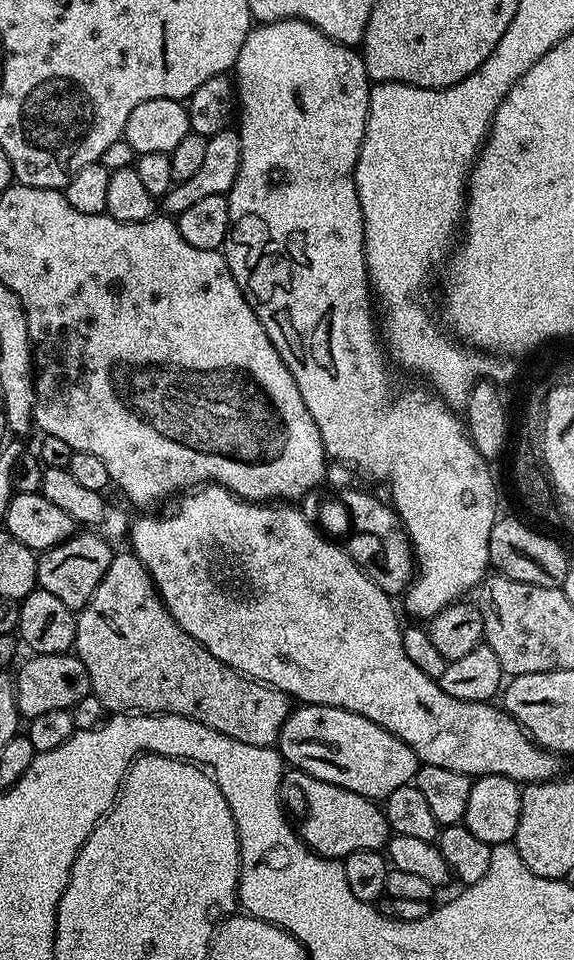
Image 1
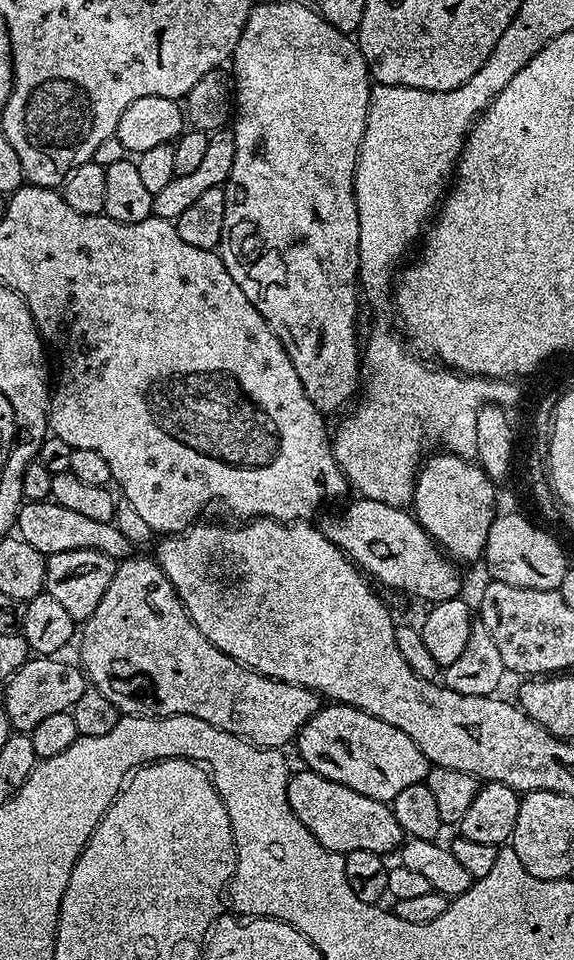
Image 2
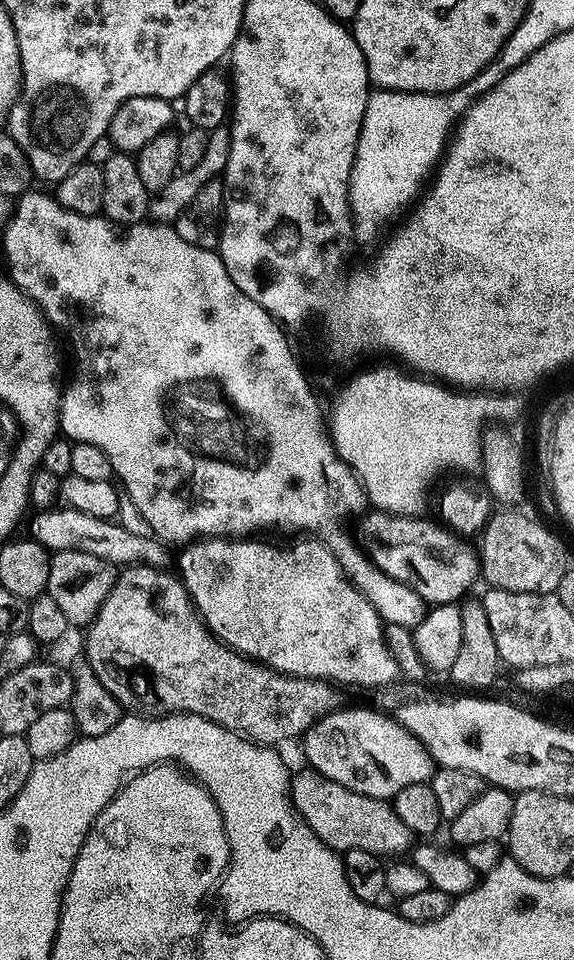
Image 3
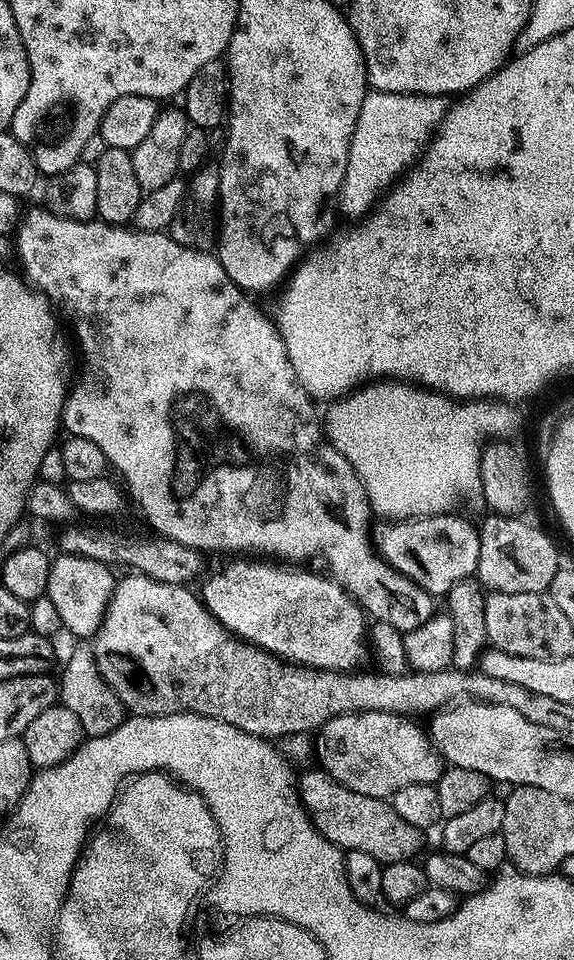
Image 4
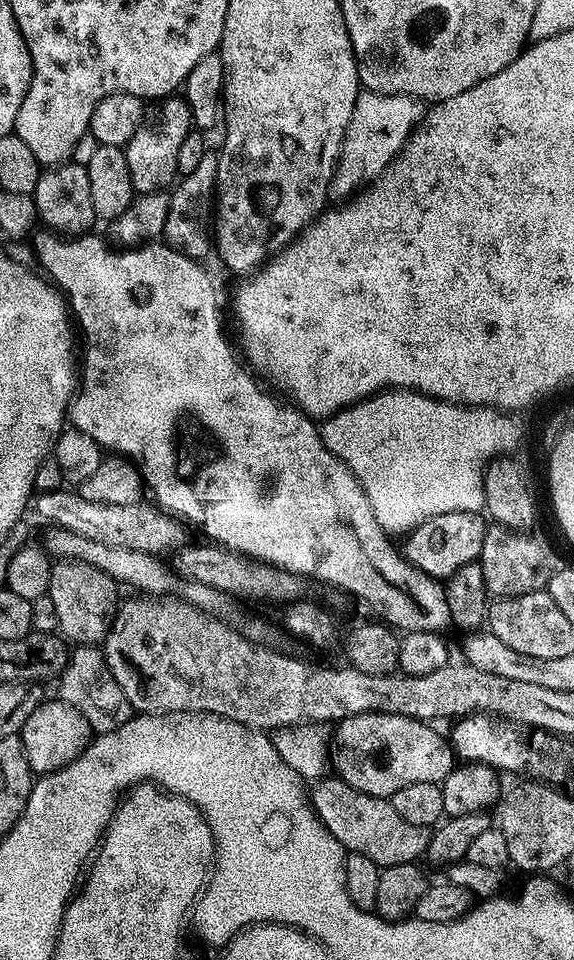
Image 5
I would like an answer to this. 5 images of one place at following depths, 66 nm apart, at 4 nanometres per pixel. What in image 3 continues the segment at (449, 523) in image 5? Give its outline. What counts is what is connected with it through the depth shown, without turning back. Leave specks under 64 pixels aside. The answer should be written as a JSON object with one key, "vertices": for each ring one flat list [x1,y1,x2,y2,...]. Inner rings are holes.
{"vertices":[[379,510,363,517,362,544,371,560,396,581,410,585,425,603,435,606,459,601,479,575,479,555,459,533,425,517,393,516]]}

